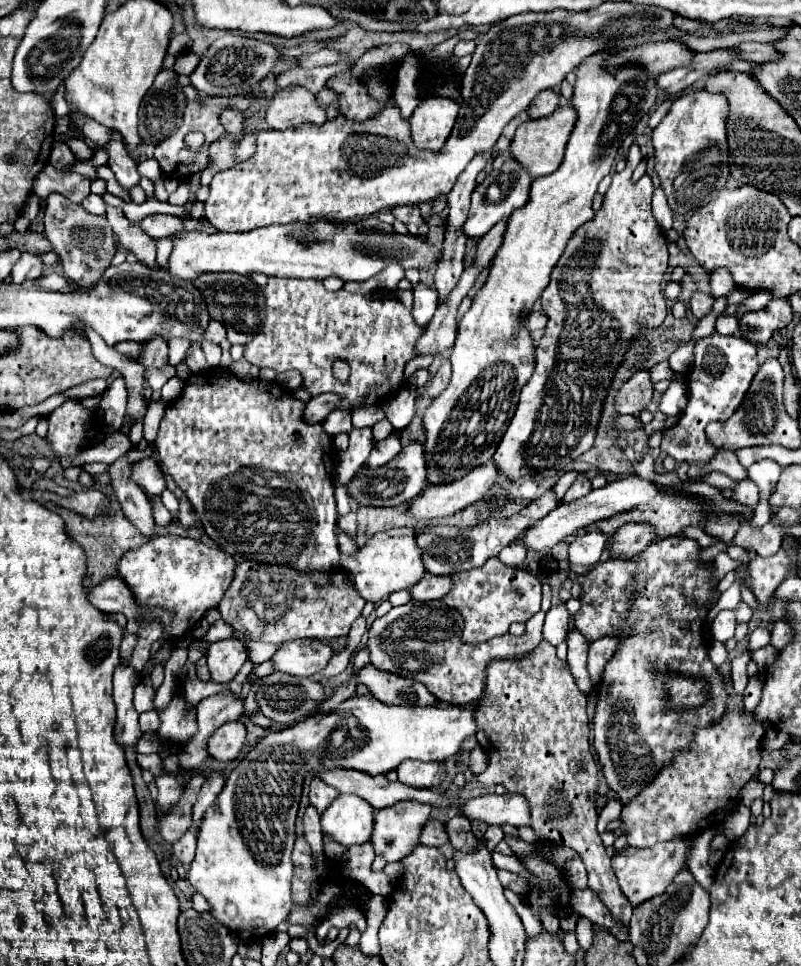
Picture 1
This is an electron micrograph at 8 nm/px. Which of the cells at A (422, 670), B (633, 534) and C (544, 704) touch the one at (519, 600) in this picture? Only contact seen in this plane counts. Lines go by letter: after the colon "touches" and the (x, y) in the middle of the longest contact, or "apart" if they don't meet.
A: touches (463, 627)
B: apart
C: apart

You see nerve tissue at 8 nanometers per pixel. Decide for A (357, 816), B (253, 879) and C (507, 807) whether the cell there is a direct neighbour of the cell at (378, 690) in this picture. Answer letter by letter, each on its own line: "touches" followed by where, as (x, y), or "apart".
A: apart
B: touches (401, 704)
C: apart

